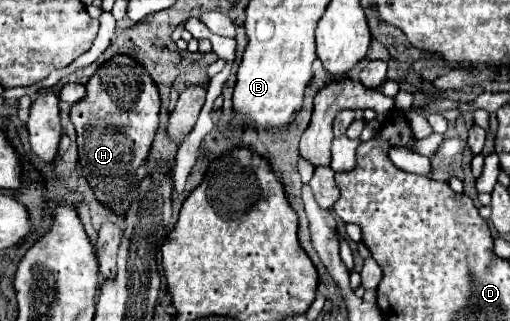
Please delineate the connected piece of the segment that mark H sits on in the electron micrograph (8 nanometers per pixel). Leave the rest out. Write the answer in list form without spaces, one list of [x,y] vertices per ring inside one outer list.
[[[118,56],[100,66],[86,84],[86,98],[70,108],[70,120],[78,134],[78,160],[96,200],[126,218],[132,200],[138,194],[136,172],[146,162],[156,128],[160,96],[152,78],[130,56]]]

